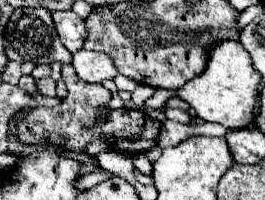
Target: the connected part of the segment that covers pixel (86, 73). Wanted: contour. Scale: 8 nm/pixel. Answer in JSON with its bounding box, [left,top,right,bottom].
[72,50,118,84]

